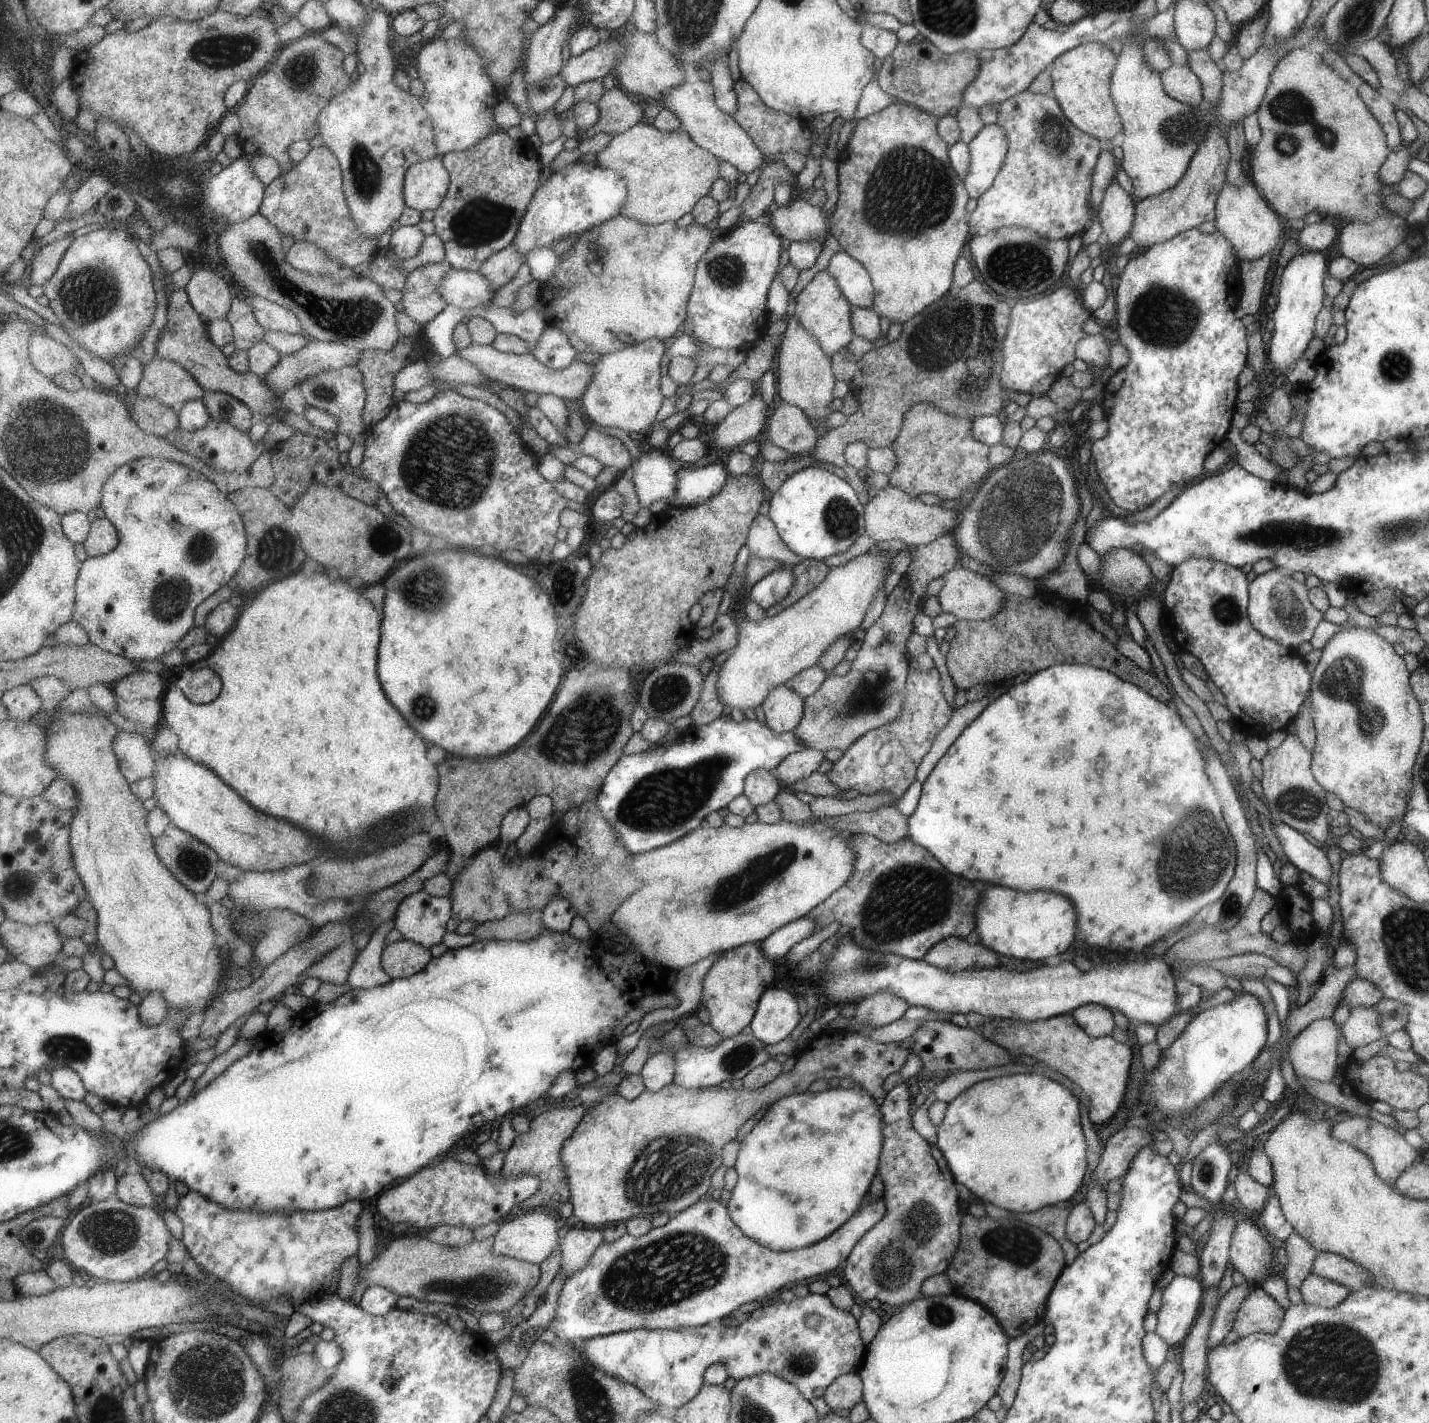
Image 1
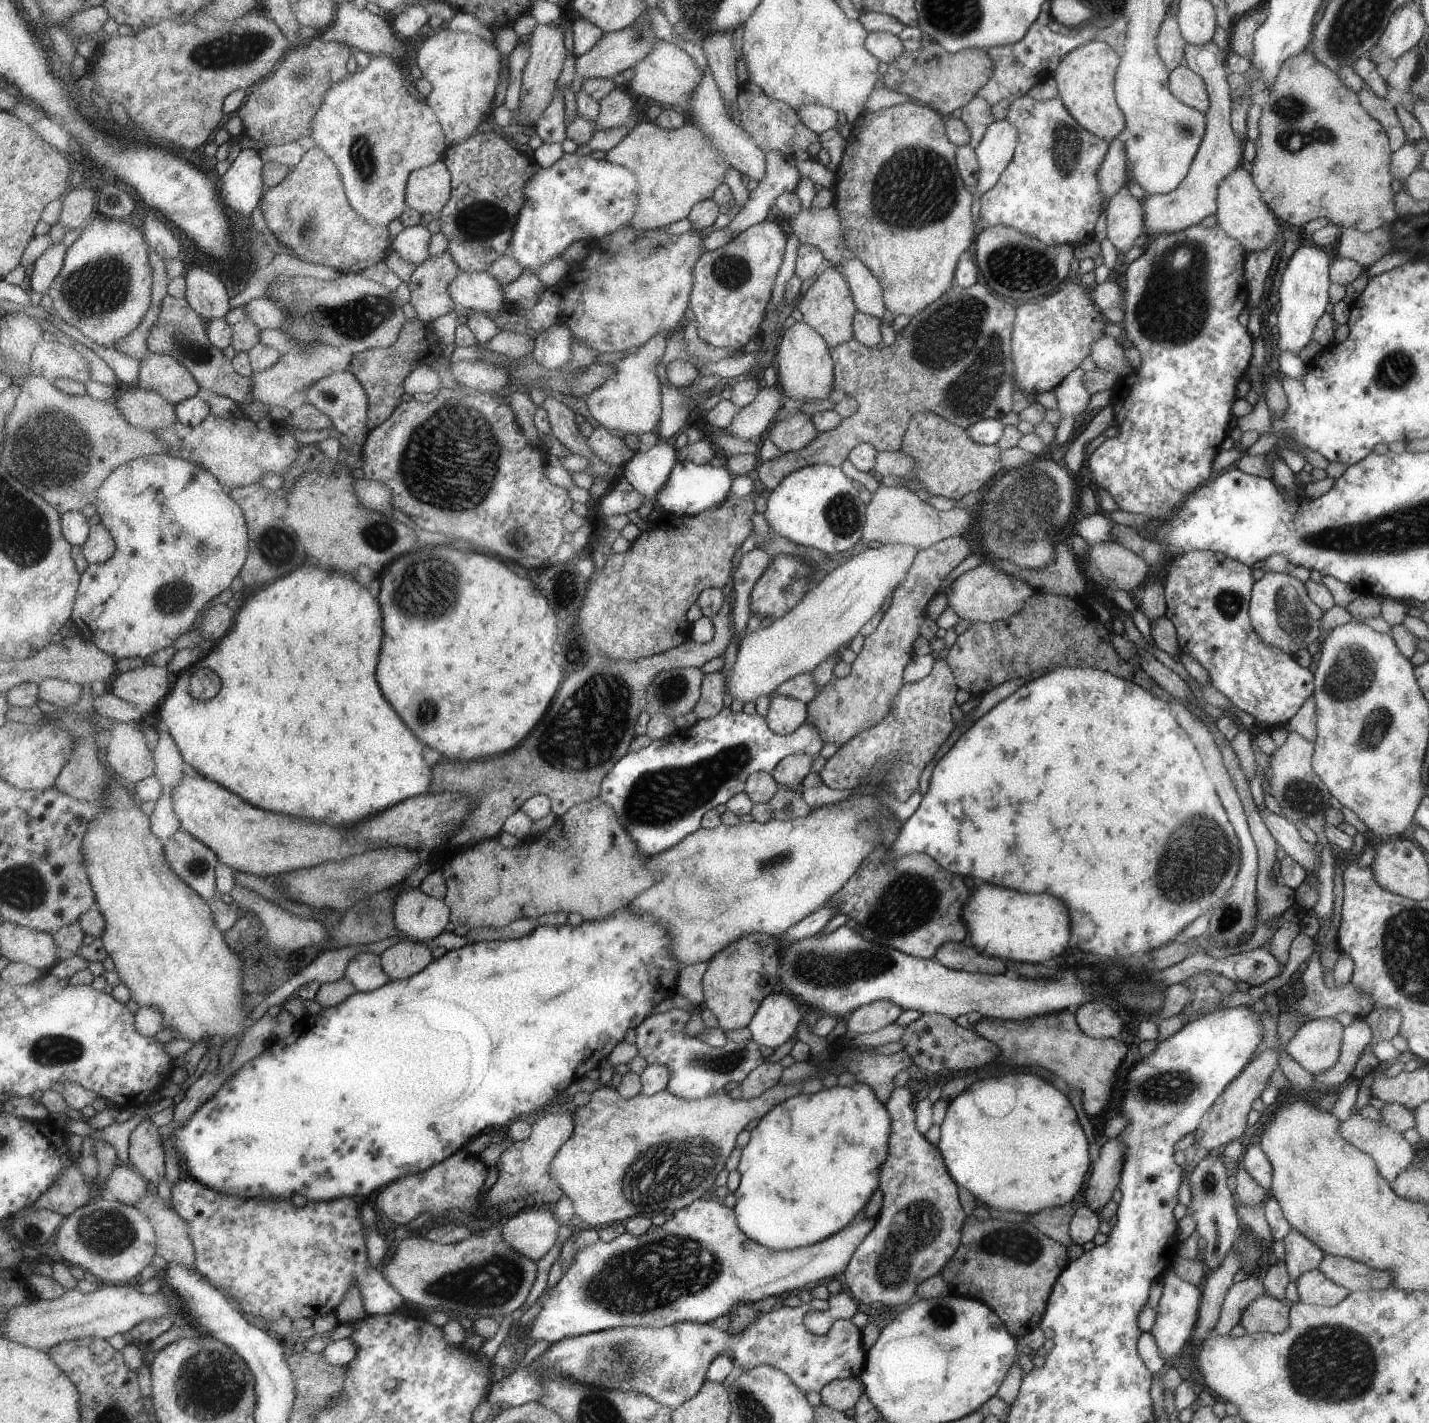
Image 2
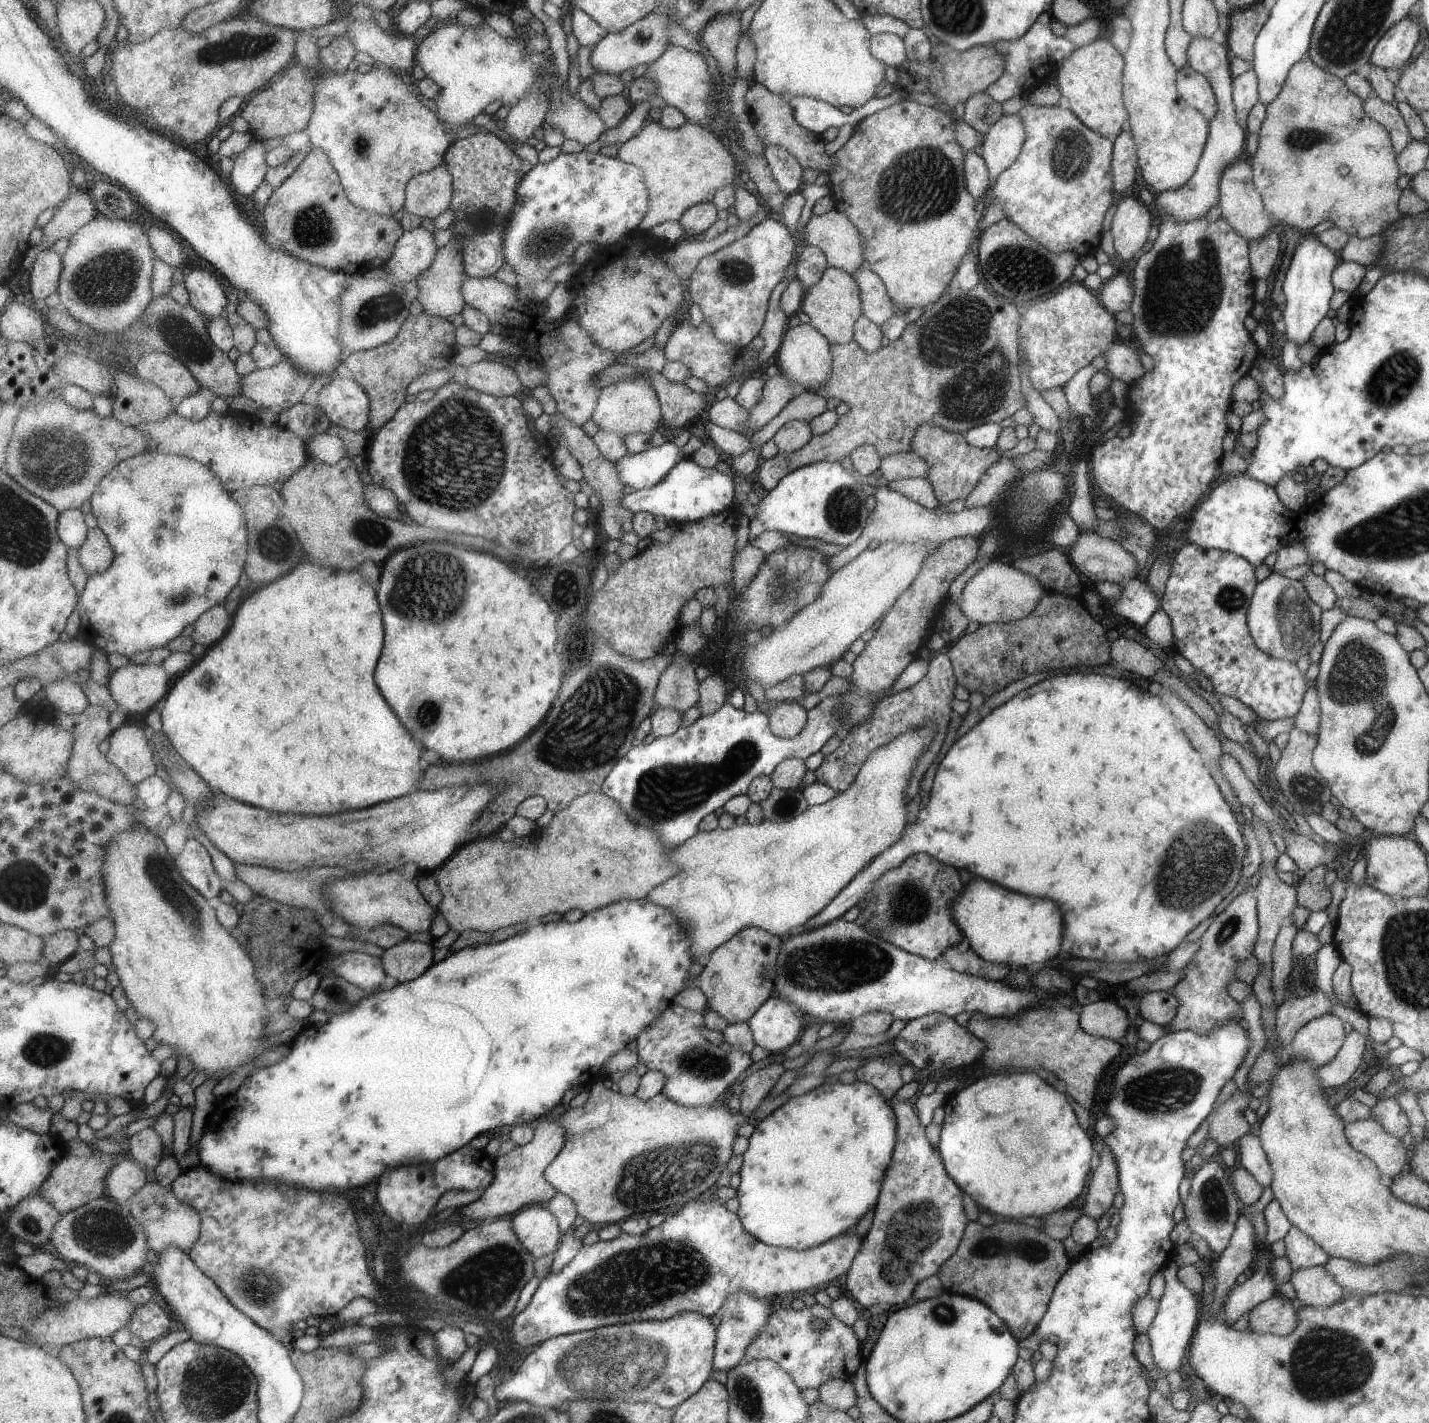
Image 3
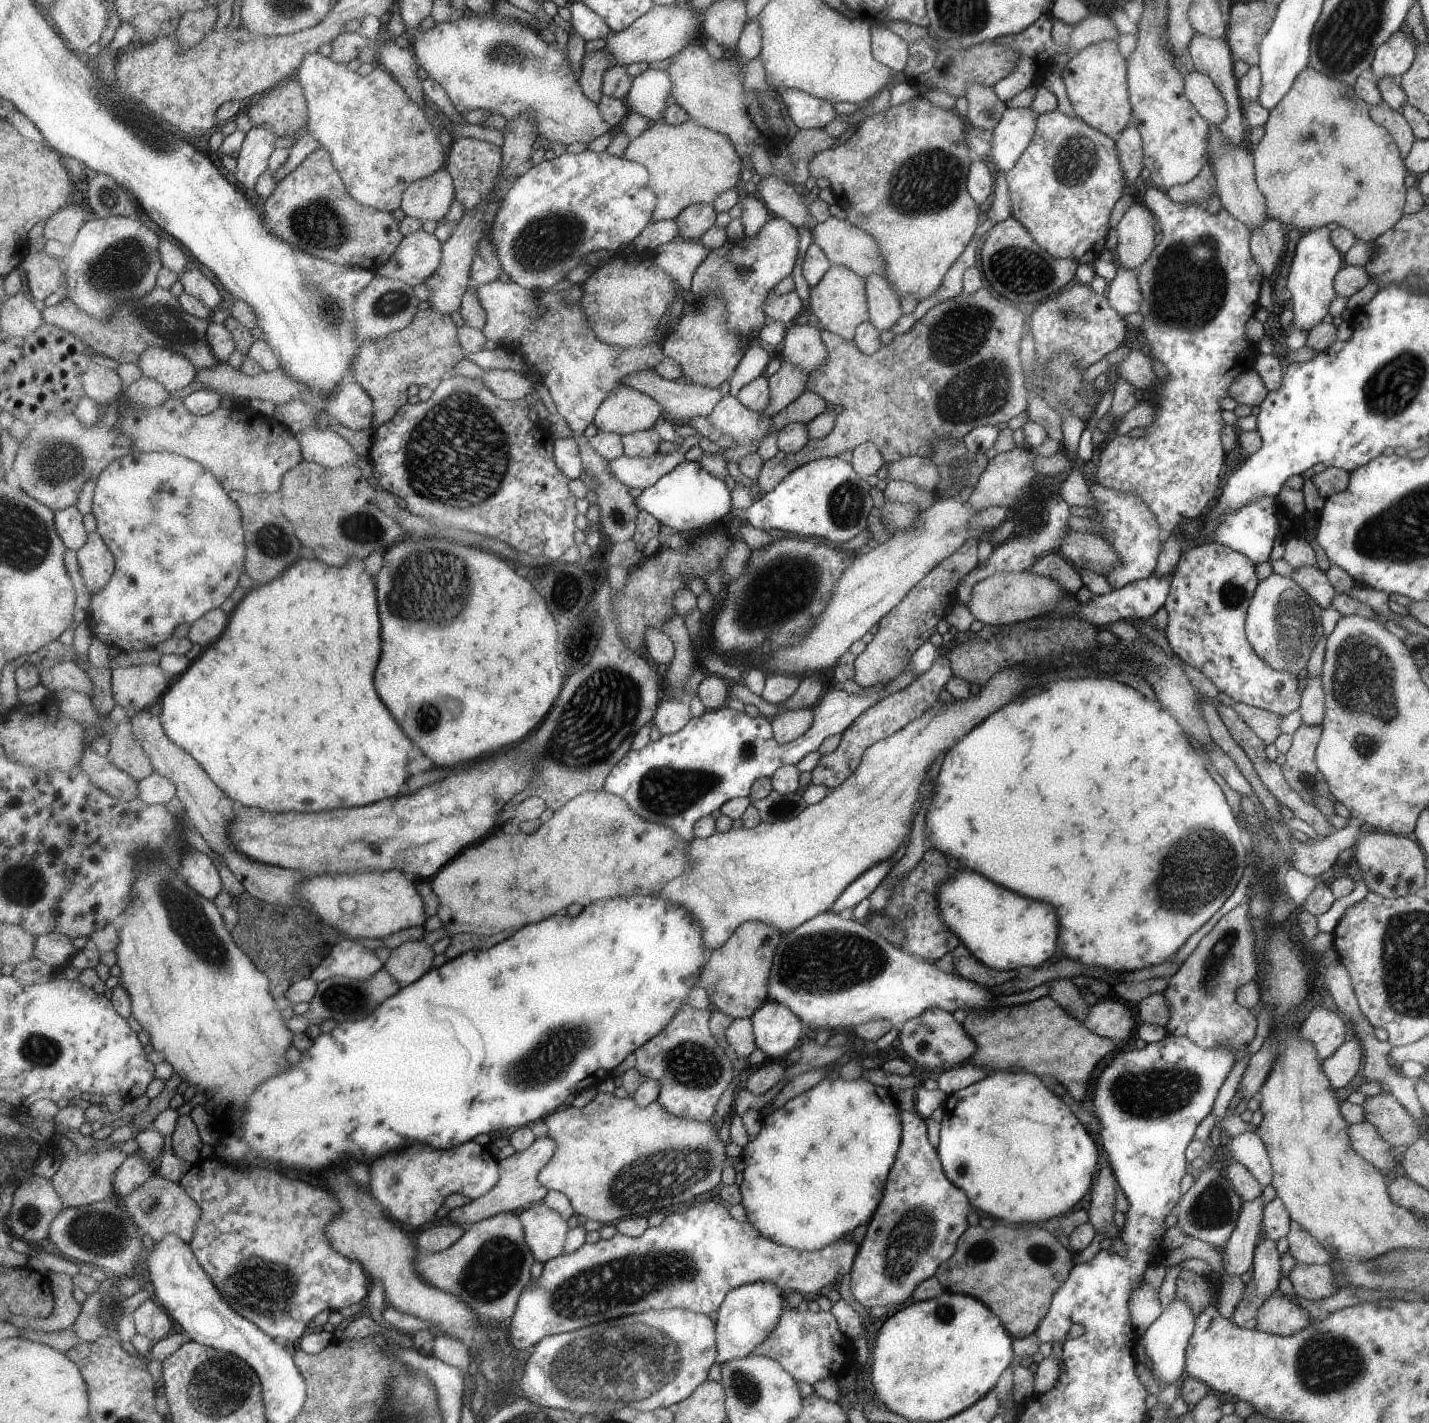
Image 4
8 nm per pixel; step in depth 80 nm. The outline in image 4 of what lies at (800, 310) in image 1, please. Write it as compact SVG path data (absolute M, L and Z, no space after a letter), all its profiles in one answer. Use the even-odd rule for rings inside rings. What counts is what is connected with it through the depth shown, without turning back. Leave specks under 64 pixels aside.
M832 265L818 284L809 290L809 302L806 312L813 314L819 321L819 330L835 334L845 341L854 339L855 328L867 318L866 290L863 278L851 272L849 268Z

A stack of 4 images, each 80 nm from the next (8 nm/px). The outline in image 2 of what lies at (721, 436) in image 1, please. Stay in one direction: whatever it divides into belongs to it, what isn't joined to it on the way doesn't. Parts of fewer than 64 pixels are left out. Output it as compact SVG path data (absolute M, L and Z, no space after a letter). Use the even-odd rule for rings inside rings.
M774 386L764 387L754 400L733 414L731 422L725 426L724 431L739 440L759 437L759 434L769 426L771 418L775 416L775 410L781 404L779 400L781 400L779 390L775 390Z

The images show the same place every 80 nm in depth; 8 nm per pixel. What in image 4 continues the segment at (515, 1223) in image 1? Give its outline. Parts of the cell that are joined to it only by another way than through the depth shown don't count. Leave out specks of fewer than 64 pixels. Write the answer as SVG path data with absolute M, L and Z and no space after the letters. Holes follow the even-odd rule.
M537 1204L519 1216L523 1222L525 1240L536 1261L543 1264L561 1255L571 1226L563 1216L547 1204Z

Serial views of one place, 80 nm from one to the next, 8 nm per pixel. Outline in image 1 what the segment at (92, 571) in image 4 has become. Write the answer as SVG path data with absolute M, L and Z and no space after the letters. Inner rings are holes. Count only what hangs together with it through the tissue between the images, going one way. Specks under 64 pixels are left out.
M109 518L94 520L89 535L89 539L84 544L90 558L107 555L118 548L119 532Z

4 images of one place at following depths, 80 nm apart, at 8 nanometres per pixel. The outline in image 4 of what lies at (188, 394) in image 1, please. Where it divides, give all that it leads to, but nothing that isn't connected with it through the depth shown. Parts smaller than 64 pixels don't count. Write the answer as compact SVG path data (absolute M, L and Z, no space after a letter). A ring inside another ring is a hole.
M149 348L140 356L138 367L145 378L153 378L163 384L170 394L185 388L197 378L195 364L169 348Z

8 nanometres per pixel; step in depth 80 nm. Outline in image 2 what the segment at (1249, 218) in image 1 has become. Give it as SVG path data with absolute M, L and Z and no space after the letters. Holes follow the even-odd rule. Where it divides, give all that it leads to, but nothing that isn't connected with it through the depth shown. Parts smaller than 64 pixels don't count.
M1235 168L1227 174L1217 186L1216 197L1216 224L1223 232L1227 233L1233 240L1242 244L1242 249L1247 252L1259 252L1267 248L1269 244L1277 243L1273 240L1277 232L1277 218L1270 212L1263 200L1259 200L1258 186L1253 186L1254 181L1243 168Z

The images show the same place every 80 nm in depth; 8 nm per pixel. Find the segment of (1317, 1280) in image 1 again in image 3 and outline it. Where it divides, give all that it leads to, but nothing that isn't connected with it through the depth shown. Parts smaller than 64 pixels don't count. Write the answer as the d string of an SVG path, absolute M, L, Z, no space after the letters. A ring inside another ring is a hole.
M1323 1266L1295 1270L1290 1283L1295 1290L1296 1305L1329 1307L1343 1296L1341 1286Z

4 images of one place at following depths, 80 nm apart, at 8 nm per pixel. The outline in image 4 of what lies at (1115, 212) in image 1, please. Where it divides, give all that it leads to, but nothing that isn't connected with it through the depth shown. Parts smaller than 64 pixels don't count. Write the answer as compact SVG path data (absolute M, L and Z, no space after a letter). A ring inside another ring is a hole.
M1131 204L1125 208L1115 226L1117 246L1113 254L1127 269L1136 269L1155 249L1153 244L1153 216L1141 204Z

